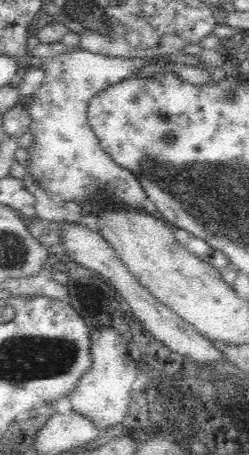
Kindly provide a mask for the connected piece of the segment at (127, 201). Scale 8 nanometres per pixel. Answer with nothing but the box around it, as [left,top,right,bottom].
[26,48,167,211]

